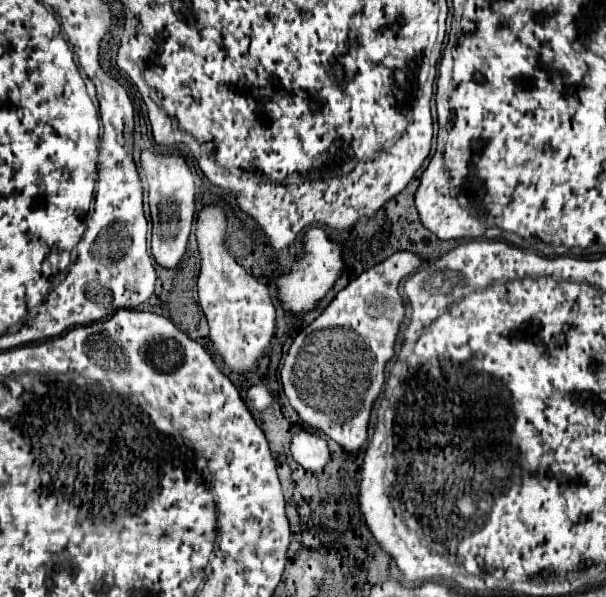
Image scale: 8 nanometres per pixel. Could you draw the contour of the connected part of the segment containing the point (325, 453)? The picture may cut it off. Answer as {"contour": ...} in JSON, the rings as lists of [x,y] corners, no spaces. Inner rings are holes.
{"contour":[[[298,429],[292,437],[292,457],[308,471],[322,471],[330,461],[330,449],[320,435]]]}

